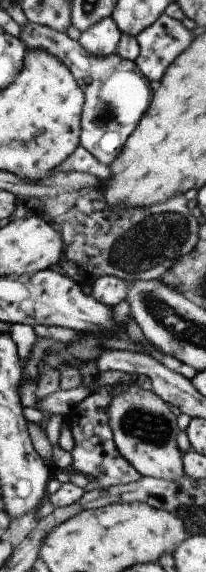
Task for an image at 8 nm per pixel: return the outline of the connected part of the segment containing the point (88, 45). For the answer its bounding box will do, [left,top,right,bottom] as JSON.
[80,16,123,57]

